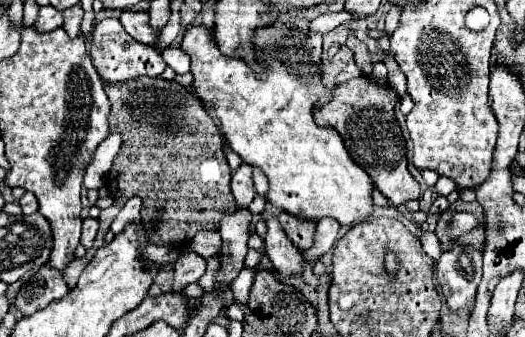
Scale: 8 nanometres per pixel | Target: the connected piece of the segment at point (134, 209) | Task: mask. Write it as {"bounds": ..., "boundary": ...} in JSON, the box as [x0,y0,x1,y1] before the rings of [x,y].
{"bounds":[110,196,142,234],"boundary":[[[132,196],[132,198],[124,204],[124,208],[120,210],[120,214],[114,218],[110,230],[112,230],[114,234],[120,234],[120,232],[126,228],[126,224],[138,222],[138,218],[140,218],[140,204],[142,204],[142,200],[140,200],[138,196]]]}

